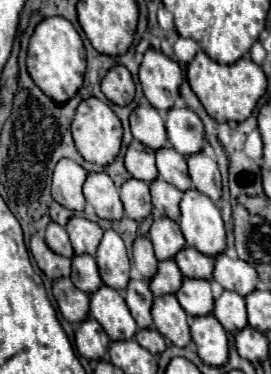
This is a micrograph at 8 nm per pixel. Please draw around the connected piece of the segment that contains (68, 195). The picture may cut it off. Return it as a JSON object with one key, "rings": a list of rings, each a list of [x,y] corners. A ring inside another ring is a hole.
{"rings":[[[60,160],[54,176],[52,176],[52,196],[58,204],[62,204],[68,210],[82,212],[86,206],[86,198],[82,194],[82,184],[86,182],[88,172],[72,162],[72,160]]]}

